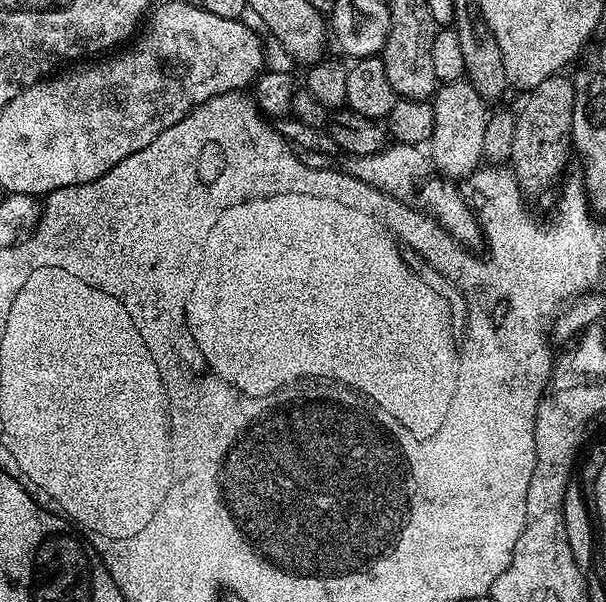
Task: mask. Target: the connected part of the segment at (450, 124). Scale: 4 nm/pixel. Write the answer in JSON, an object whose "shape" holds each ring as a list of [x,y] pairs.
{"shape":[[[467,78],[441,83],[431,105],[434,130],[430,141],[430,160],[434,168],[436,163],[435,171],[448,178],[468,175],[471,177],[481,167],[480,160],[482,161],[484,156],[489,105],[479,96],[478,90]]]}

